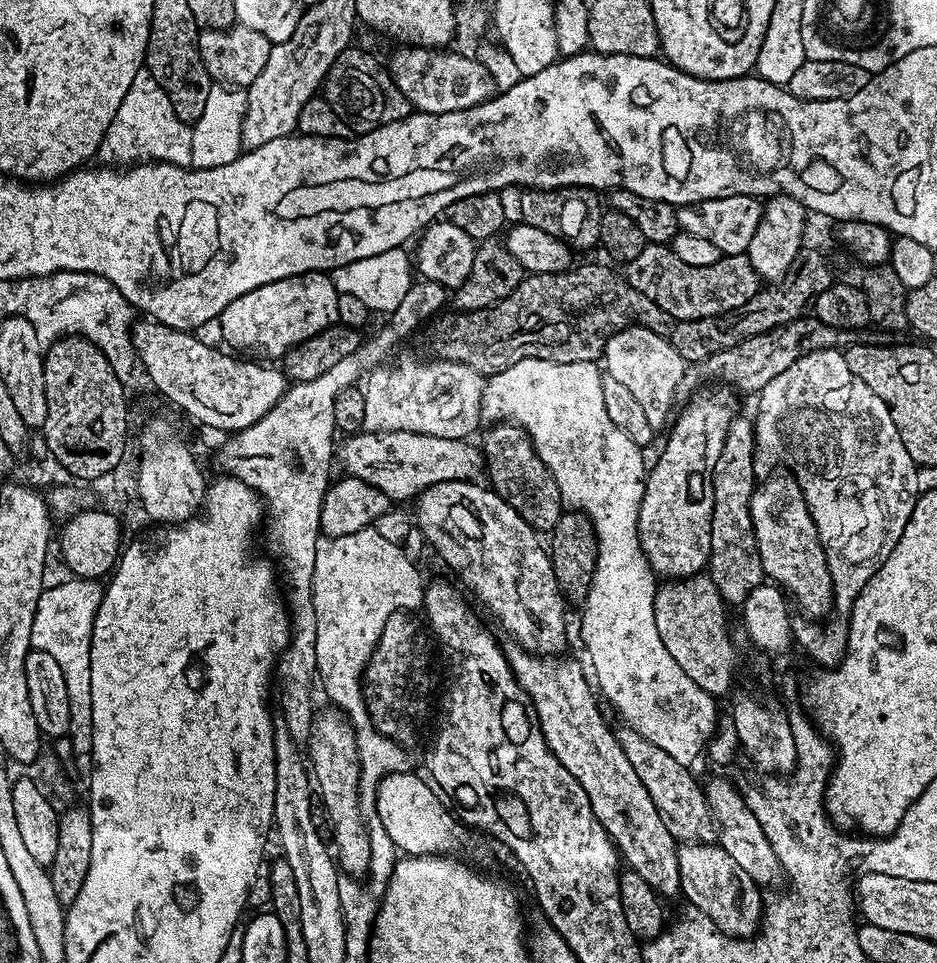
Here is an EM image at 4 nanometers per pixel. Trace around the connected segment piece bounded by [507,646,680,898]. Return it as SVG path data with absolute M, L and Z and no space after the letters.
M519 646L513 649L513 652L507 653L508 664L512 667L516 683L532 701L546 746L554 758L558 758L560 765L576 779L578 786L586 790L594 818L598 818L600 825L607 830L623 863L625 860L628 863L625 865L636 872L642 882L656 889L661 897L677 895L680 892L676 858L678 842L670 830L666 830L666 822L662 822L650 794L646 794L642 778L634 774L634 766L630 766L630 758L626 758L617 733L608 729L596 705L598 696L585 665L565 658L534 656Z

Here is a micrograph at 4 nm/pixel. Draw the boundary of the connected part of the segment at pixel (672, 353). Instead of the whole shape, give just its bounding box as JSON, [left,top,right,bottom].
[602,327,686,430]

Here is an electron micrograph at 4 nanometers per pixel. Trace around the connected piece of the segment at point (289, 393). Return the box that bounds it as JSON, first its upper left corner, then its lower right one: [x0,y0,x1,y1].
[216,278,449,708]

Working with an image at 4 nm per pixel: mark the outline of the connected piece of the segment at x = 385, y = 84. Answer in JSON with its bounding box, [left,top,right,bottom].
[322,46,412,130]

